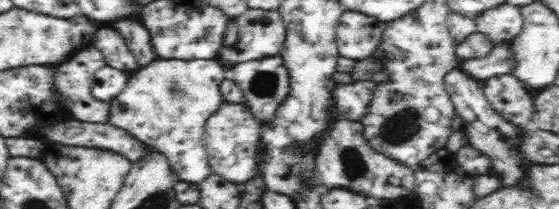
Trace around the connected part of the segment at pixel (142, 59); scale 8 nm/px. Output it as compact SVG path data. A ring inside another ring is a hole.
M120 19L110 22L114 29L124 37L128 48L136 57L138 70L154 61L155 52L148 29L138 20Z

